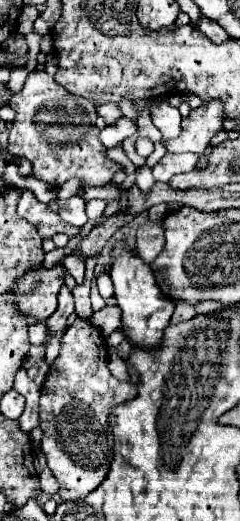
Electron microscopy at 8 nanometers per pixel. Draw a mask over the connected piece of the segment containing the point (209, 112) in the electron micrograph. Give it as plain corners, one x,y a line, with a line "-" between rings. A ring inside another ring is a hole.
222,102
202,104
192,110
186,120
182,120
182,132
178,138
164,140
168,152
192,152
196,156
204,154
210,138
222,130

